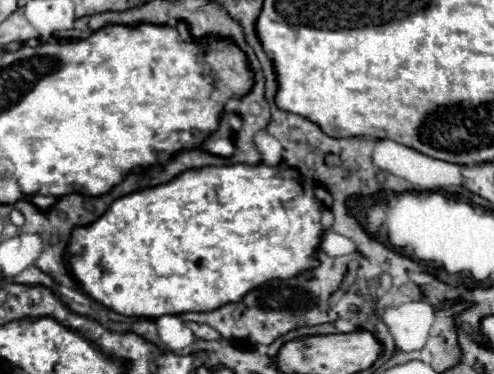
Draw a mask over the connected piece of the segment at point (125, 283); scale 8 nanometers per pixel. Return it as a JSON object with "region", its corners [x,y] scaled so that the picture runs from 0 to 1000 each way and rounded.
{"region":[[[466,439],[466,444],[413,444],[397,455],[377,455],[360,465],[352,481],[336,492],[320,492],[312,503],[291,503],[255,524],[243,524],[223,545],[223,556],[206,572],[206,588],[194,588],[182,599],[182,610],[150,610],[150,642],[142,642],[142,684],[138,706],[162,765],[178,791],[186,791],[194,807],[202,807],[215,824],[227,824],[239,840],[251,845],[275,845],[275,850],[320,850],[332,840],[372,840],[372,834],[425,834],[433,824],[445,824],[462,807],[482,807],[498,781],[514,775],[518,765],[571,743],[583,749],[607,727],[619,727],[623,717],[636,717],[644,706],[640,668],[652,636],[648,610],[648,535],[640,535],[632,513],[632,492],[619,487],[595,449],[575,444],[538,444],[538,439]]]}

